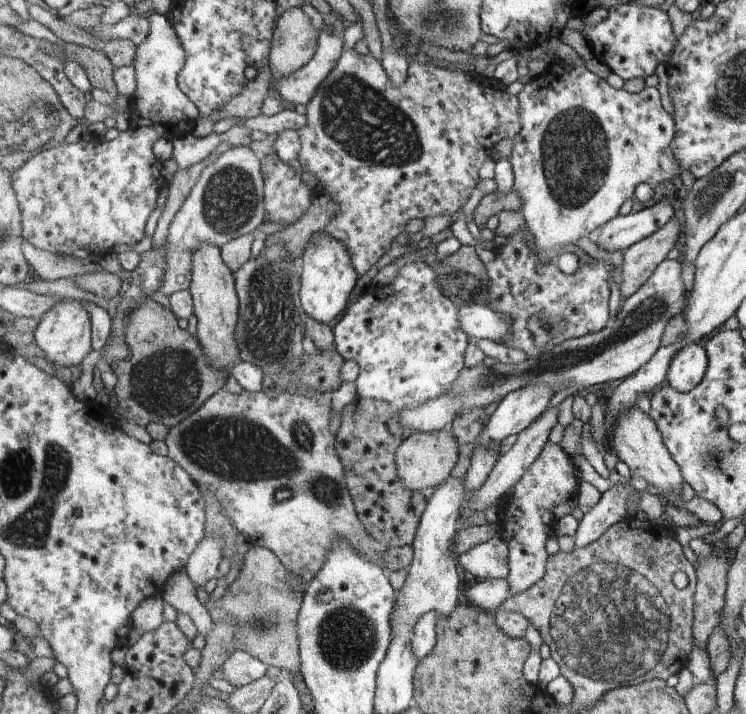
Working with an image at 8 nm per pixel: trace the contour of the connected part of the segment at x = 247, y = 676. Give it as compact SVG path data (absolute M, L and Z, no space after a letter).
M243 649L236 651L220 666L222 678L234 688L247 686L265 676L267 667L264 662L256 659Z

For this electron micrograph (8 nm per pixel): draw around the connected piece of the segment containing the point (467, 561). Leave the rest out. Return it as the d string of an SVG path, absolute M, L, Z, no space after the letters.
M498 536L457 556L460 564L477 578L507 579L510 575L510 546Z

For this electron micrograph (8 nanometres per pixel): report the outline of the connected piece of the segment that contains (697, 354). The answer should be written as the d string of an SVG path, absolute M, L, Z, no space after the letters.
M687 343L675 353L667 382L682 393L691 392L704 381L708 368L707 349L698 343Z

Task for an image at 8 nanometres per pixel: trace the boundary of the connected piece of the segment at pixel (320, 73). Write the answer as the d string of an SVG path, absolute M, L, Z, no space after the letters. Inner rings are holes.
M321 32L315 56L303 68L277 82L279 96L293 105L307 106L343 54L343 37Z

